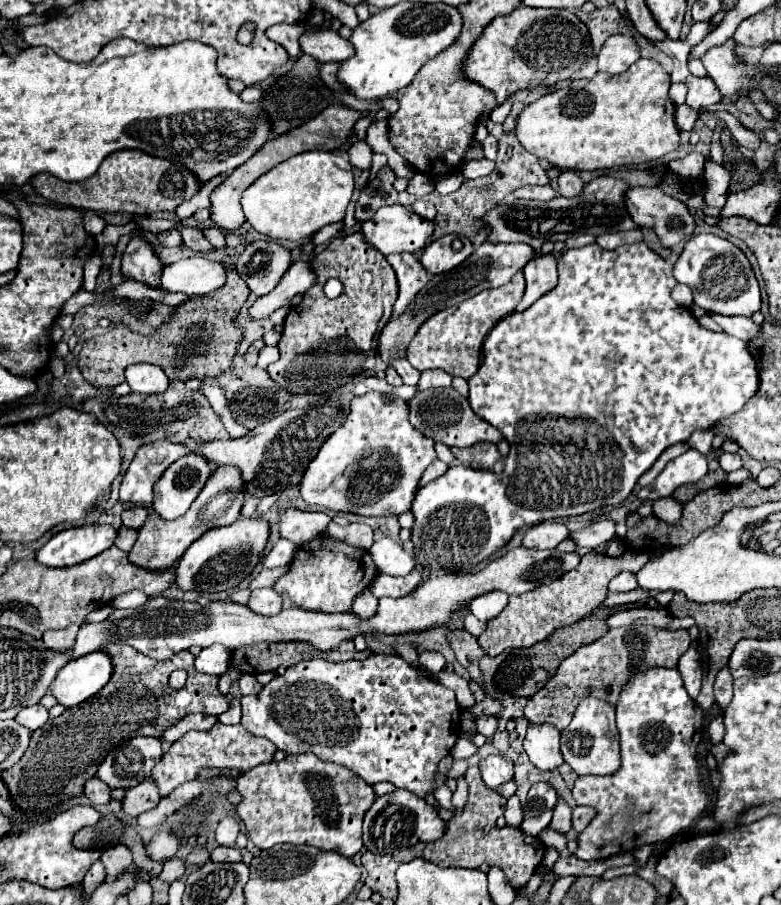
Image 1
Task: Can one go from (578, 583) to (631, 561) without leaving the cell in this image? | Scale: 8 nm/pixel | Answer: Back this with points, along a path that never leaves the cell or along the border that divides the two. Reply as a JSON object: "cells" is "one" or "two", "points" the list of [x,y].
{"cells":"one","points":[[580,588],[598,576]]}

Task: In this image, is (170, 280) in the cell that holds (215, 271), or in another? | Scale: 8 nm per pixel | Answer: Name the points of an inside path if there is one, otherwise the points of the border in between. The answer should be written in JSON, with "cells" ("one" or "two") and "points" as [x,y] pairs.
{"cells":"one","points":[[192,281]]}

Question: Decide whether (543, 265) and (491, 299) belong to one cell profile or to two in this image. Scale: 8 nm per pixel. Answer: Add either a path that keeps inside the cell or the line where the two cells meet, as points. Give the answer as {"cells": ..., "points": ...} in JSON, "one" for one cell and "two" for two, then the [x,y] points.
{"cells":"two","points":[[515,311],[516,306],[524,297],[525,292],[525,276],[521,274]]}

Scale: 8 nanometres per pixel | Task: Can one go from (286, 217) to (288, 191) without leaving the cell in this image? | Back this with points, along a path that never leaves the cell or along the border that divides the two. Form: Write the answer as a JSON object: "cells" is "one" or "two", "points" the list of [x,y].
{"cells":"one","points":[[288,204]]}

